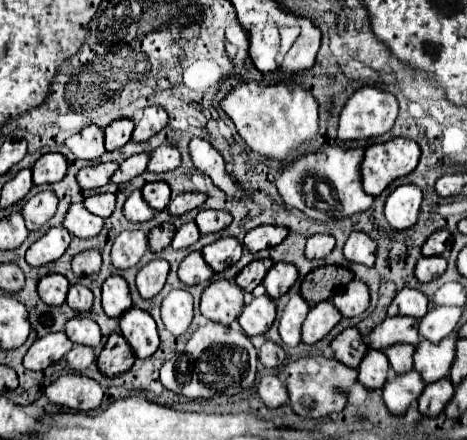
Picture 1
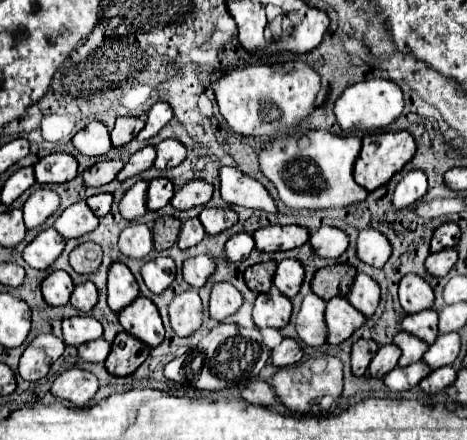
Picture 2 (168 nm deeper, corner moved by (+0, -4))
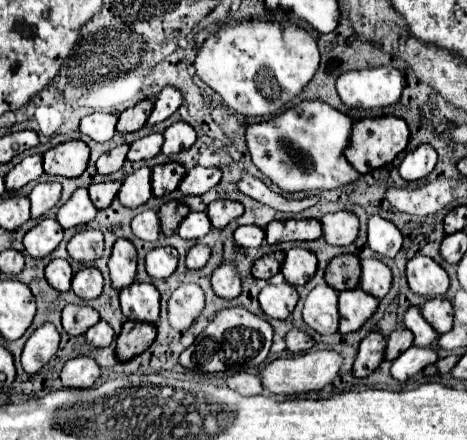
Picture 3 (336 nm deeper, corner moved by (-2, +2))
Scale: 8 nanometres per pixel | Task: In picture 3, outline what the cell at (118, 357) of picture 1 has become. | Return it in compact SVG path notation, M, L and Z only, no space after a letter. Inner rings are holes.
M126 322L116 342L116 354L120 360L130 360L142 354L156 338L156 324Z

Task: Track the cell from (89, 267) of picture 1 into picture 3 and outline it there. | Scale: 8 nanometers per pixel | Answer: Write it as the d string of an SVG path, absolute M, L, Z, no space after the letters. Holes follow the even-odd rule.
M82 230L68 242L68 254L82 264L92 264L96 258L102 256L102 250L104 236L100 230Z

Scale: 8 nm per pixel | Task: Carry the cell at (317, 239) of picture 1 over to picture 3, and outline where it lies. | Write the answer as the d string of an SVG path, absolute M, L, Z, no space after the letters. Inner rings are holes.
M334 212L326 214L322 220L322 232L328 244L348 246L358 236L358 218L354 212Z

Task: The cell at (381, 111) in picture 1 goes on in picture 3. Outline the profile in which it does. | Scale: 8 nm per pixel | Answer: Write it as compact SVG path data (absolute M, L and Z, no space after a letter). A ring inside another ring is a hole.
M394 66L350 70L340 74L336 90L350 108L386 108L400 100L402 74Z

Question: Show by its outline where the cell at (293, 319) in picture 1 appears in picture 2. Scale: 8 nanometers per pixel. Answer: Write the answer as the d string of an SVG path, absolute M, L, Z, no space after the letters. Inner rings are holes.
M312 292L306 294L300 304L300 312L296 316L296 332L306 346L322 346L326 342L324 306L326 302Z

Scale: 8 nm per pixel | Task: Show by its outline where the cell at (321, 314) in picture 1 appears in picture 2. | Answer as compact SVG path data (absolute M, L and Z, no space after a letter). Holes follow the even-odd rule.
M344 298L328 300L326 310L324 310L324 322L328 328L326 342L328 344L340 344L356 328L360 328L364 324L364 320L366 318L356 308L352 308L348 304L348 300L344 300Z

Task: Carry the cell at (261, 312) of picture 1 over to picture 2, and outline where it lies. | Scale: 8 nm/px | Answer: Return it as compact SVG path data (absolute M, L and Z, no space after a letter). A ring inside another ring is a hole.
M278 290L258 294L252 310L252 320L258 328L284 328L290 320L292 304Z

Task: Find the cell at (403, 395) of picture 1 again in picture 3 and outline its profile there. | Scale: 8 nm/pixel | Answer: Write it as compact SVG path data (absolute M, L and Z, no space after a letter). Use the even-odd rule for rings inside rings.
M410 346L406 352L402 352L394 364L392 364L392 376L400 382L406 382L410 376L418 374L424 370L428 364L434 364L438 360L436 350L432 348L420 348L420 346Z

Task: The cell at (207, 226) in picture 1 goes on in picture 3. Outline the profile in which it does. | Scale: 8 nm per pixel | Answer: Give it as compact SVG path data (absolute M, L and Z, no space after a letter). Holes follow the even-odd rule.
M214 200L208 206L208 216L214 228L224 228L228 222L244 214L244 206L234 200Z

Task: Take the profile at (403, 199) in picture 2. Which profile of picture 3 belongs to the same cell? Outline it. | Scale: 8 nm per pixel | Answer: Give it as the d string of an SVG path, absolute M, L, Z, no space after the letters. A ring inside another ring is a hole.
M420 144L416 150L408 152L400 164L400 176L406 182L416 182L426 178L436 166L436 150L430 144Z

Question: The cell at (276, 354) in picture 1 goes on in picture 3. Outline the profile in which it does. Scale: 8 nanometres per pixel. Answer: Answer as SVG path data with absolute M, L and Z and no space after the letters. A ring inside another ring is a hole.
M290 330L288 334L286 334L286 348L290 350L290 352L306 352L306 350L310 350L314 346L314 340L306 334L306 332L302 332L302 330Z

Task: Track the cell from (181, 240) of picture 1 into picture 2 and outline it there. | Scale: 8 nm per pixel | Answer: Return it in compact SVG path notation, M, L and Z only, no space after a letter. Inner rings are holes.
M190 218L184 222L182 230L180 230L180 238L178 238L178 246L184 250L184 248L192 248L196 246L202 238L206 236L204 228L202 228L202 222L198 218Z

